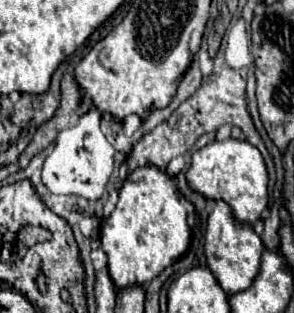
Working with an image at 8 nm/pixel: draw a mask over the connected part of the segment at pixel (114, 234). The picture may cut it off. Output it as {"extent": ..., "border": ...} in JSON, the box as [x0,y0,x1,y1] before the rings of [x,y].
{"extent":[101,165,191,289],"border":[[[155,165],[137,167],[125,179],[123,187],[119,189],[119,201],[117,201],[113,213],[105,219],[105,223],[101,227],[101,247],[109,259],[109,273],[111,273],[113,283],[119,289],[125,289],[129,285],[149,283],[187,251],[189,241],[191,241],[191,229],[187,223],[187,207],[177,189],[175,179],[167,171],[163,171]]]}

